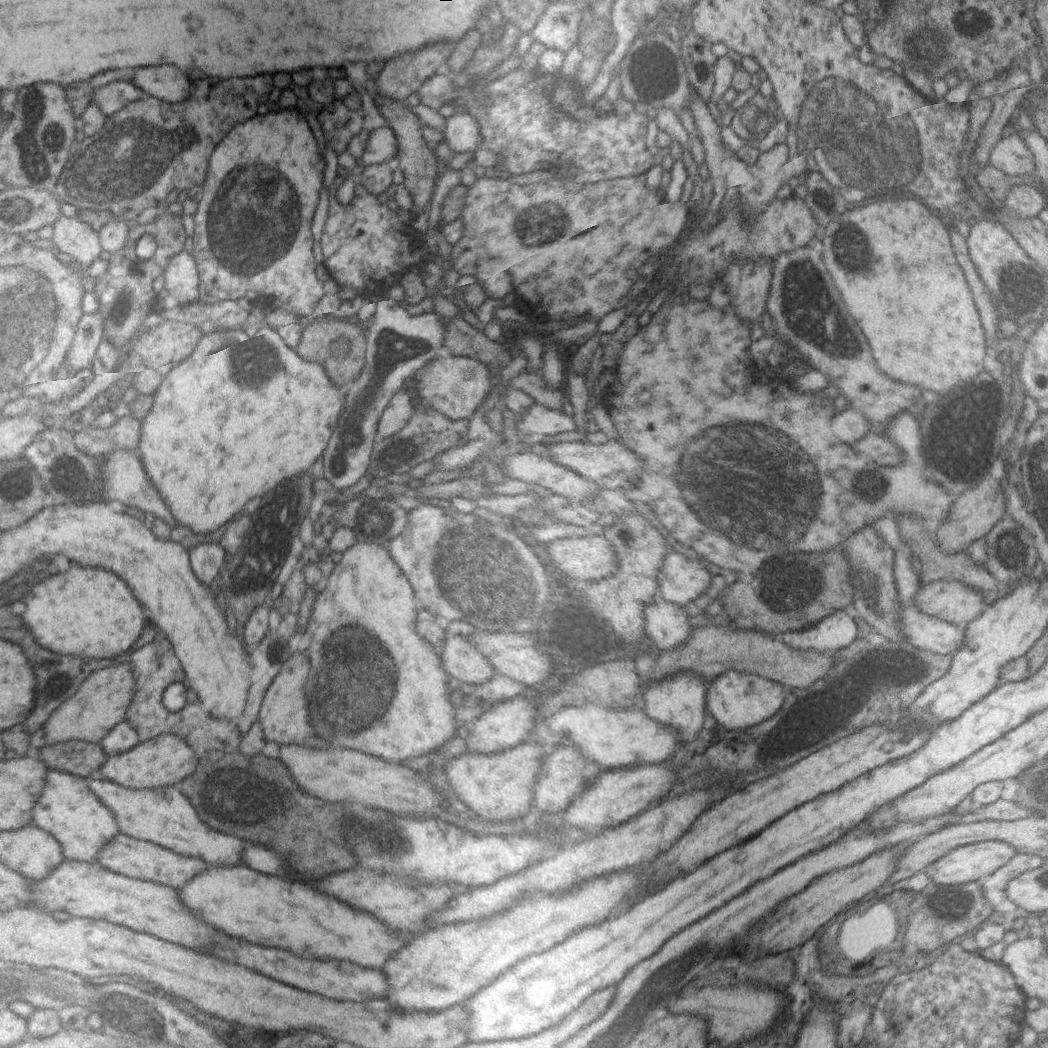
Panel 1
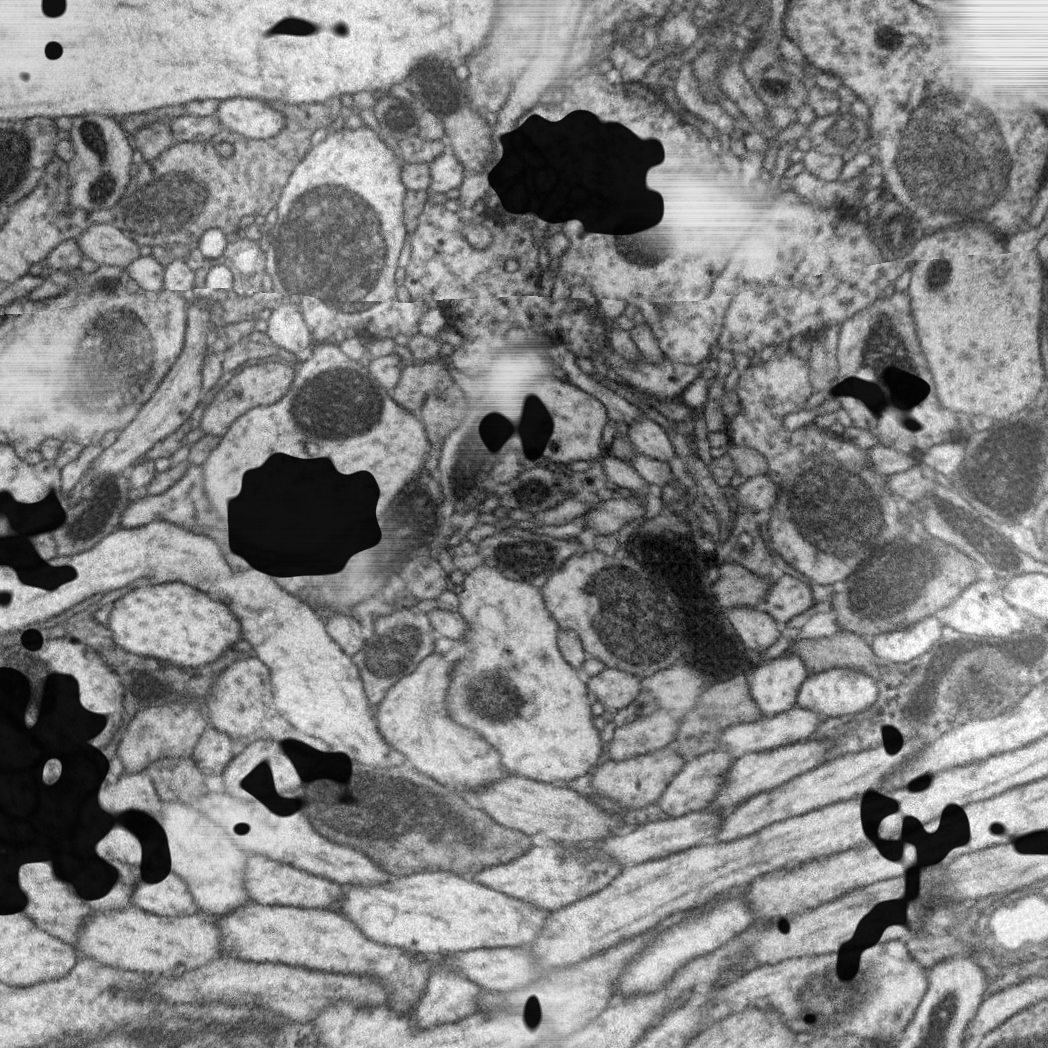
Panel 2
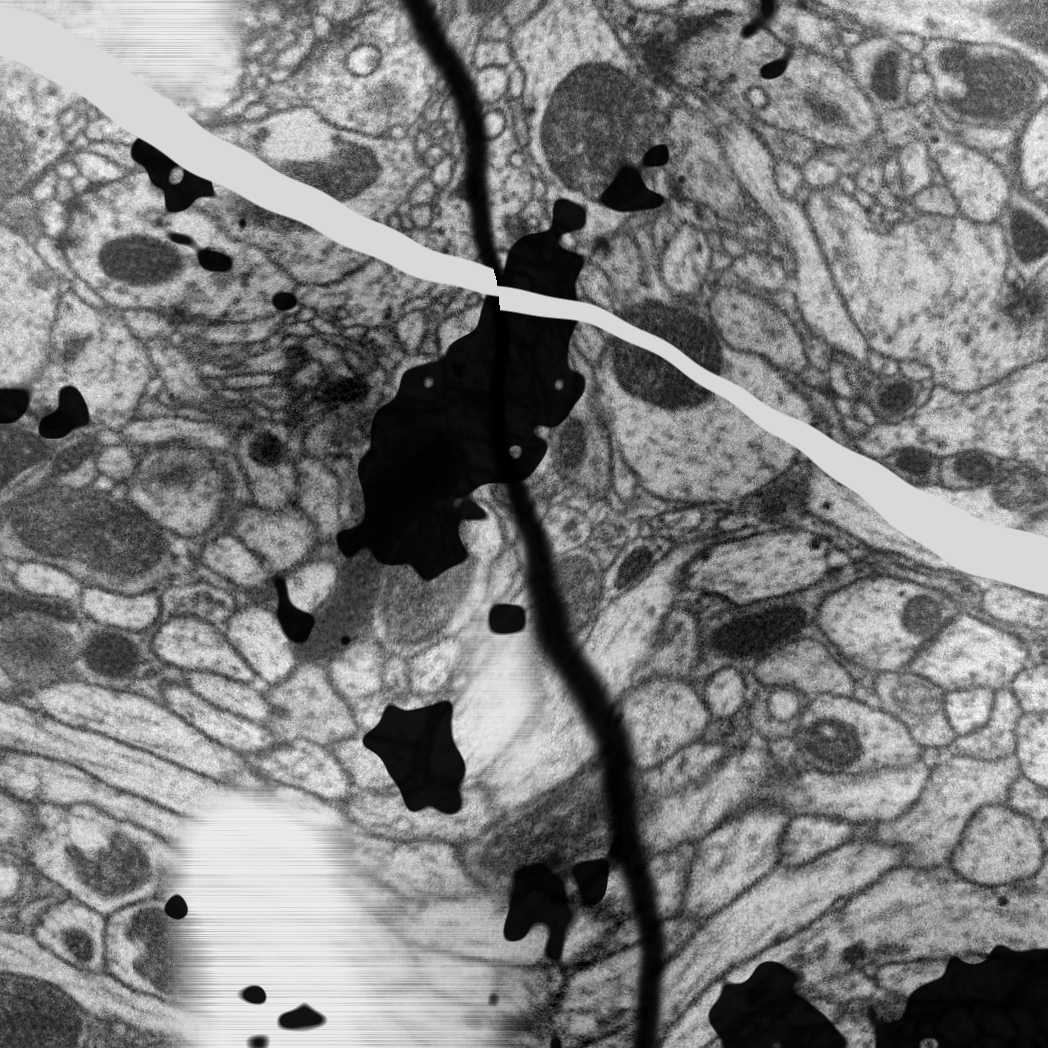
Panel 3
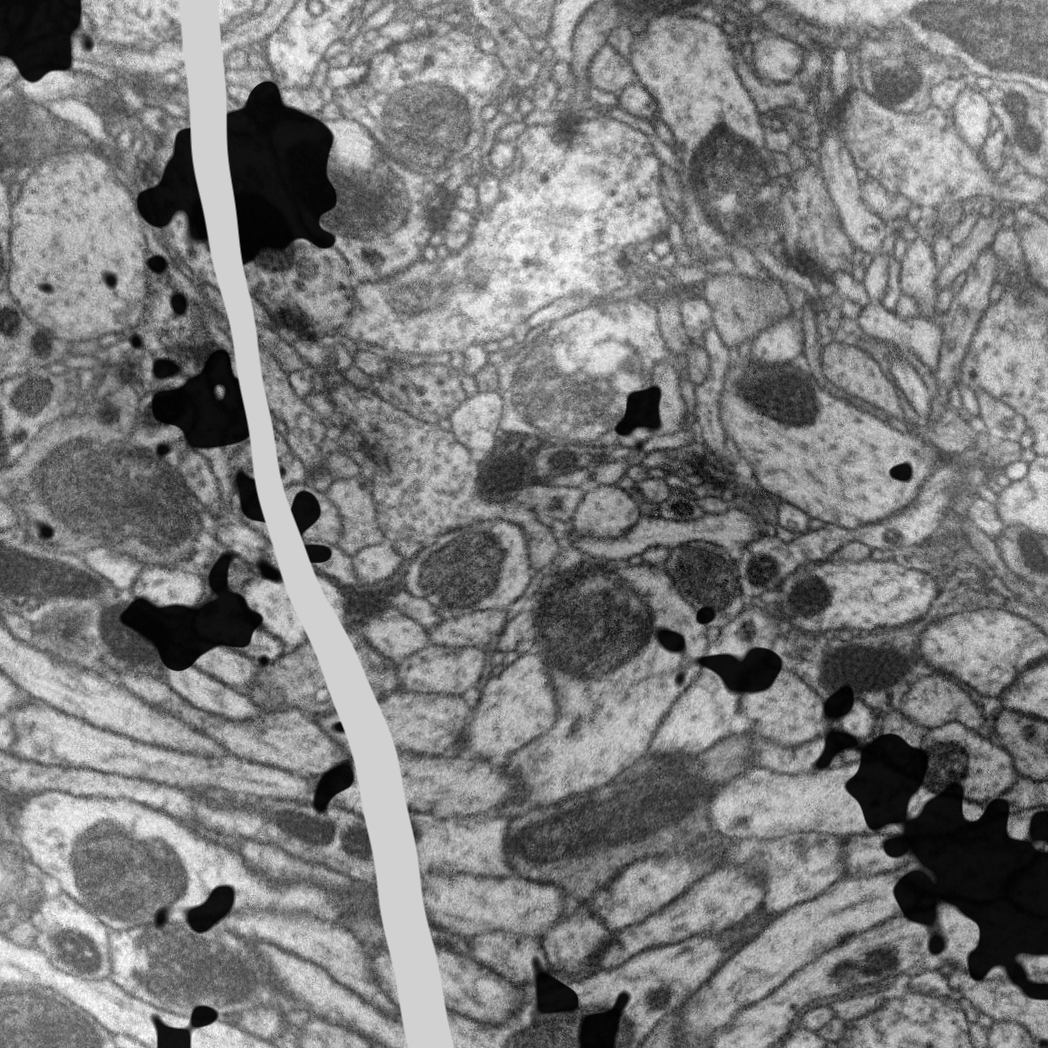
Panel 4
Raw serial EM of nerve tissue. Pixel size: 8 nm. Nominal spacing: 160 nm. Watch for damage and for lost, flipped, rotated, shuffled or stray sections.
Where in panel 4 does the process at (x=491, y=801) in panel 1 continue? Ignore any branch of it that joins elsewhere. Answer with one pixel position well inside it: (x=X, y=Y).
(x=424, y=724)

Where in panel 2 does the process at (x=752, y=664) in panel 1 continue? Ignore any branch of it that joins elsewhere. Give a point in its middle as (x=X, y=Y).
(x=846, y=650)

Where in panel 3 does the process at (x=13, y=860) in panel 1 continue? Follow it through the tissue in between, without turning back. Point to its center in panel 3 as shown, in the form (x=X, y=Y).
(x=804, y=839)

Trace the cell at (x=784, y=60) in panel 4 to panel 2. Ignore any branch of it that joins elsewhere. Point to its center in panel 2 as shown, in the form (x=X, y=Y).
(x=251, y=120)

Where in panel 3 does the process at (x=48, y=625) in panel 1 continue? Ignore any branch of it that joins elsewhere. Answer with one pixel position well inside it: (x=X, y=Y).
(x=769, y=564)

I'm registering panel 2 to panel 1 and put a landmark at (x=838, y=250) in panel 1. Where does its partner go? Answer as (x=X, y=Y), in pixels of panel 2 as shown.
(x=921, y=282)

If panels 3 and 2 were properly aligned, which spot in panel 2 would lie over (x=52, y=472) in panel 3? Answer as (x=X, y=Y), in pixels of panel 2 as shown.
(x=938, y=503)

